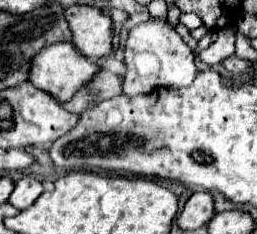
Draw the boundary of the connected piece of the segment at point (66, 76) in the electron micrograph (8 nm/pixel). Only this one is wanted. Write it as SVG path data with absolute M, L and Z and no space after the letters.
M60 42L60 44L46 46L38 54L38 58L34 58L32 70L30 70L30 84L38 86L40 90L46 90L48 94L54 94L62 102L68 102L82 86L90 84L98 72L100 72L100 66L90 62L72 42Z

